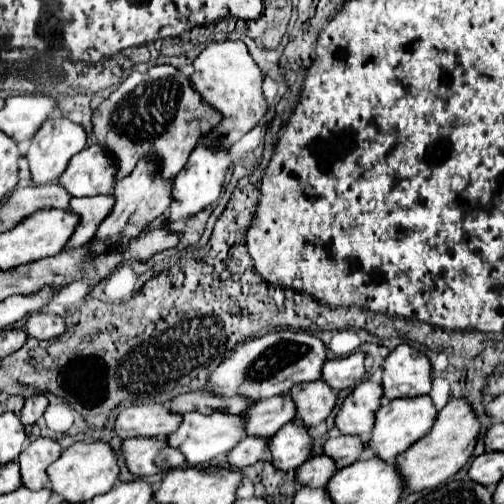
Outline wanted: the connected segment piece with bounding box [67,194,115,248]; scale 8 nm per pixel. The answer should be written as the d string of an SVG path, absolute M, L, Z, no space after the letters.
M113 194L91 196L91 198L73 198L69 204L69 210L73 210L81 216L81 224L77 226L77 232L73 234L73 240L69 240L67 248L73 248L77 244L87 244L89 240L93 240L99 224L111 212L113 204L115 204Z

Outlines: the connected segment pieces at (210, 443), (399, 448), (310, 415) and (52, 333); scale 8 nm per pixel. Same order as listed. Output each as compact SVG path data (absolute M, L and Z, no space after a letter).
M189 412L189 414L183 414L181 426L167 436L167 444L181 450L187 464L199 466L213 460L215 456L229 452L229 448L237 446L243 436L245 436L245 428L241 428L241 416L229 416L223 412L217 412L217 414L213 412L205 416L199 412Z
M417 396L417 398L395 398L391 402L385 402L375 412L375 426L373 434L367 440L367 446L373 450L373 454L389 464L393 464L395 456L405 452L411 444L415 444L429 428L433 426L433 420L437 416L437 408L433 406L429 396Z
M321 380L295 384L287 394L295 404L293 418L301 420L307 428L325 422L337 400L337 394L327 384L321 384Z
M33 312L25 322L25 332L35 340L53 340L65 332L65 320L61 316Z

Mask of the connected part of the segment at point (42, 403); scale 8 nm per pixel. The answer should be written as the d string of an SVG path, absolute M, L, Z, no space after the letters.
M33 394L31 398L25 400L25 406L21 410L21 422L25 426L37 424L37 420L43 416L45 408L47 408L47 398L43 394Z

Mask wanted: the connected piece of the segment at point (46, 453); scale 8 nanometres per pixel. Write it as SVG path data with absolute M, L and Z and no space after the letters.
M37 438L33 440L21 454L19 454L19 466L21 466L21 482L29 490L41 490L49 484L49 478L45 476L45 470L49 464L53 464L61 456L61 446L55 440L49 438Z

